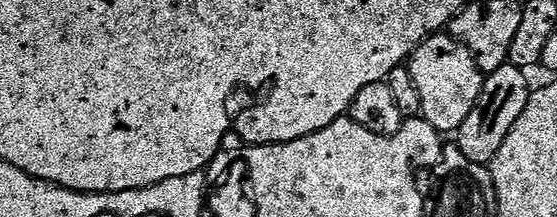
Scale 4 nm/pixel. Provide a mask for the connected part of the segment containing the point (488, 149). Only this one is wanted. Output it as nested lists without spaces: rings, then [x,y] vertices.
[[[510,64],[497,68],[497,72],[484,77],[481,96],[473,112],[465,116],[465,124],[461,124],[457,131],[459,151],[469,156],[469,160],[487,166],[495,159],[501,144],[505,144],[505,136],[509,136],[509,128],[518,126],[517,116],[525,112],[525,104],[533,89],[532,83],[527,83],[527,77],[528,75],[519,67]]]

